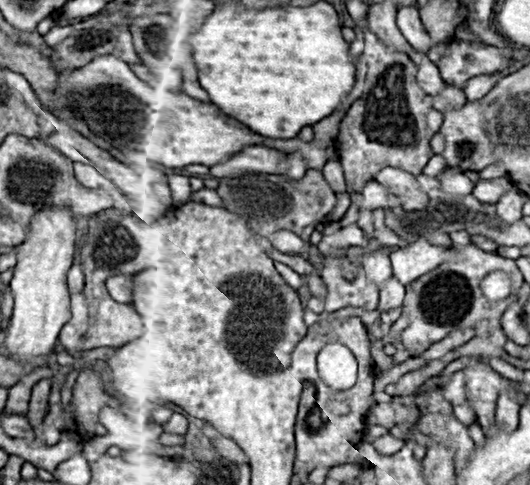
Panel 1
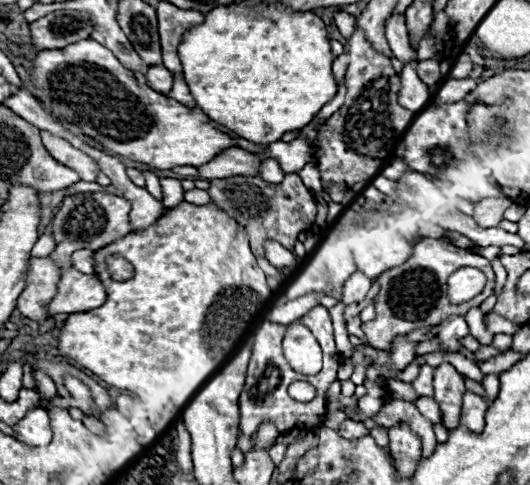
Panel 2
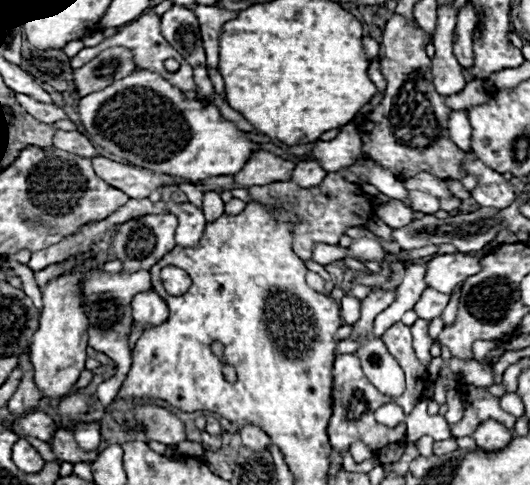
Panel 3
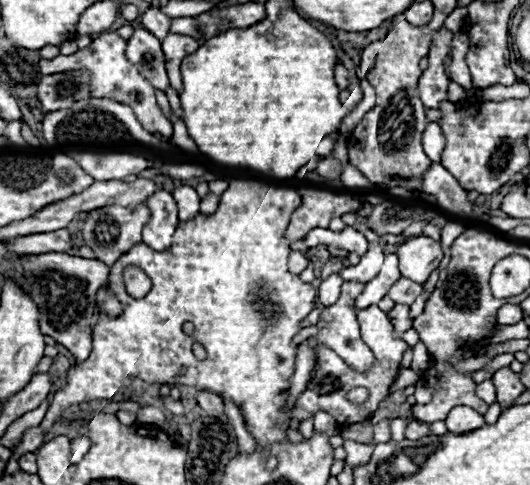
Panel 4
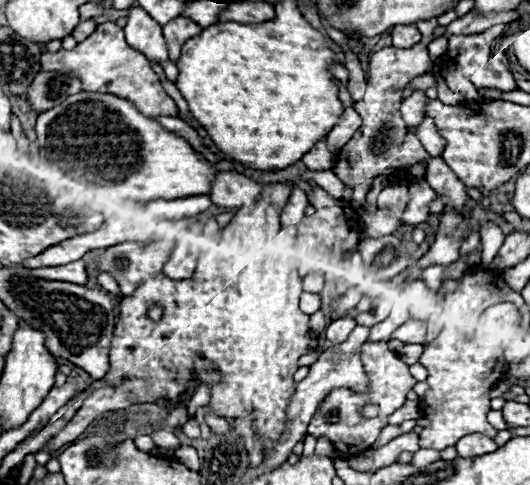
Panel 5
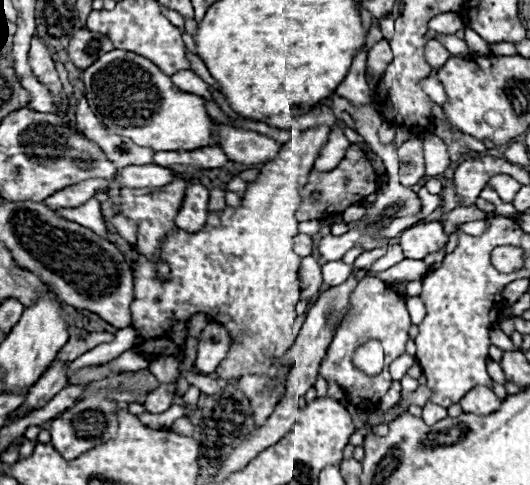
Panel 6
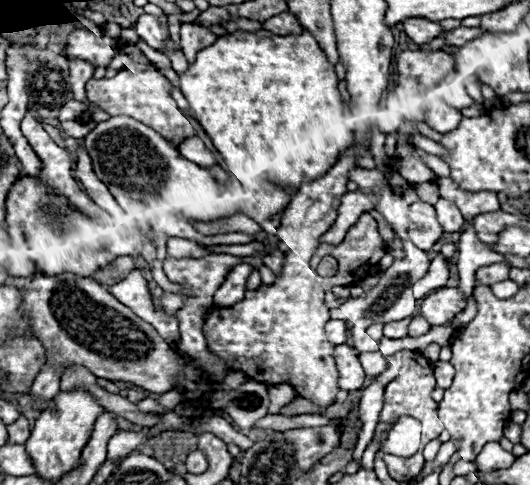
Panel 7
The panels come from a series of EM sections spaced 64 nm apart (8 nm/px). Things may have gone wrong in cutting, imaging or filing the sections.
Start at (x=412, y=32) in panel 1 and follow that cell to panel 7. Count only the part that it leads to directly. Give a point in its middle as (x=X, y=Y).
(x=422, y=31)

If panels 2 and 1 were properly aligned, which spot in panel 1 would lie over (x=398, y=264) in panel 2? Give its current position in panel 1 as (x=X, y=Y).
(x=430, y=270)

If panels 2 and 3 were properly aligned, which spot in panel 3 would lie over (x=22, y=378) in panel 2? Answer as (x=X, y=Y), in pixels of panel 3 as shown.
(x=99, y=418)

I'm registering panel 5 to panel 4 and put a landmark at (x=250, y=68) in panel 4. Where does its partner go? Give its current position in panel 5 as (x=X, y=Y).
(x=255, y=61)

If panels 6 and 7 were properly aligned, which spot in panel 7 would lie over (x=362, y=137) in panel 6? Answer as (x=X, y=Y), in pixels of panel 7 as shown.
(x=369, y=206)

